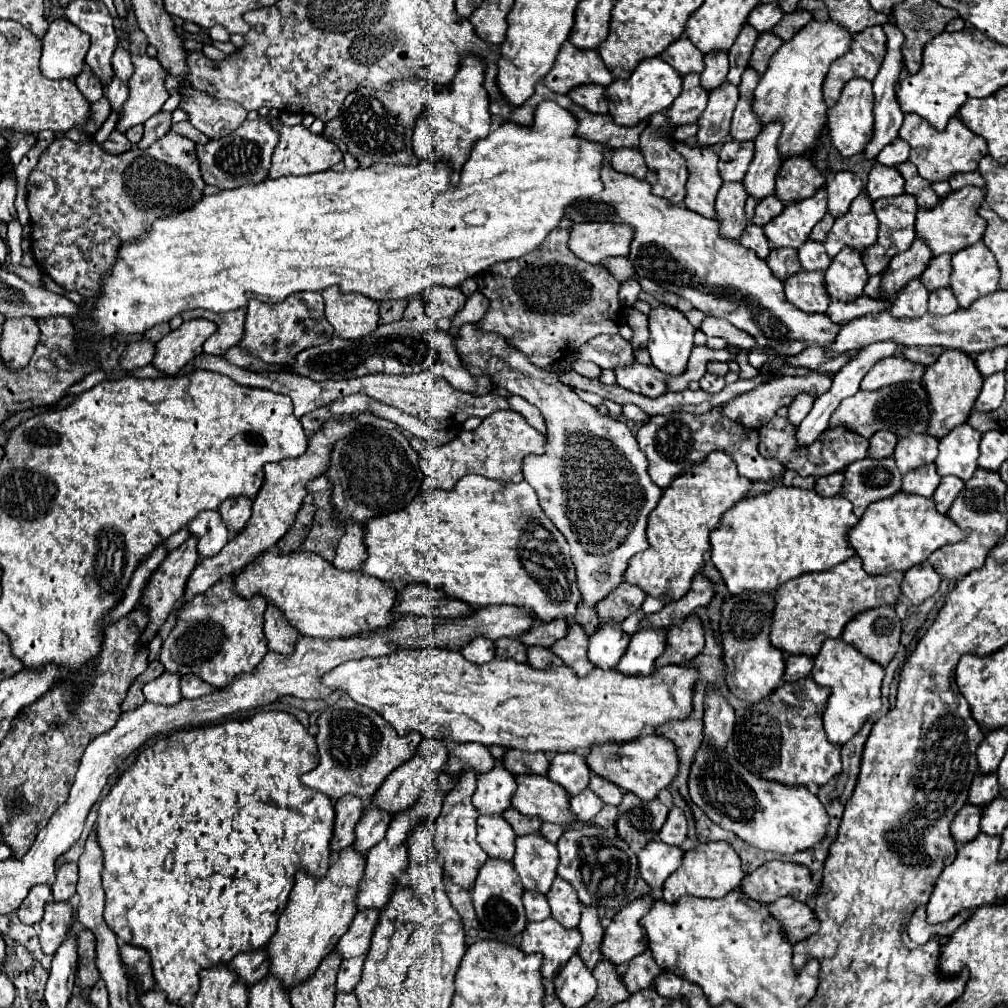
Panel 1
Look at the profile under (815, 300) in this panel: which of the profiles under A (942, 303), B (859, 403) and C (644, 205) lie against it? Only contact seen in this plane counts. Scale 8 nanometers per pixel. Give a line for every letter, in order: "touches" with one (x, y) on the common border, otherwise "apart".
A: apart
B: apart
C: touches (796, 305)

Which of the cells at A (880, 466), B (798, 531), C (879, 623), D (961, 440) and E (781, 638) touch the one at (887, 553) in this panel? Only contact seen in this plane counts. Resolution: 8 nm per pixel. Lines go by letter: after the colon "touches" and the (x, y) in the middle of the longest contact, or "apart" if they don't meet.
A: touches (878, 500)
B: touches (848, 539)
C: apart
D: touches (954, 476)
E: touches (875, 574)

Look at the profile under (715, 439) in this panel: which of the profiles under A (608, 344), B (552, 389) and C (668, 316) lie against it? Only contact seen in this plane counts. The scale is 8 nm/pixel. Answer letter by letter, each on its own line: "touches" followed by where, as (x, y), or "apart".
A: apart
B: touches (647, 462)
C: apart

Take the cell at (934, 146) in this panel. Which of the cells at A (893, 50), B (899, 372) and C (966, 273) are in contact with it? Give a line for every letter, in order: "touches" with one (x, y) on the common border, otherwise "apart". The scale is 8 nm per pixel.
A: touches (900, 126)
B: apart
C: apart

